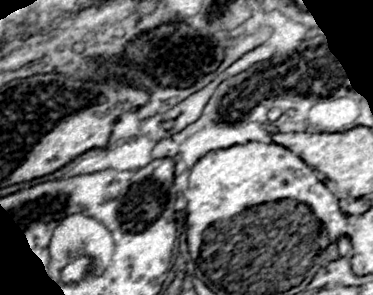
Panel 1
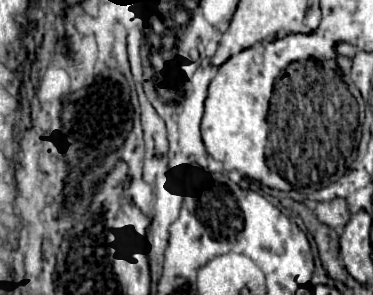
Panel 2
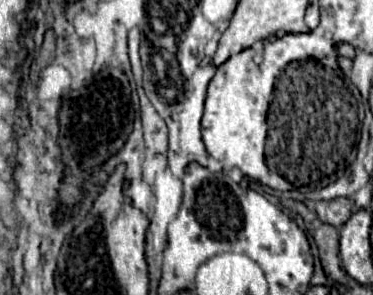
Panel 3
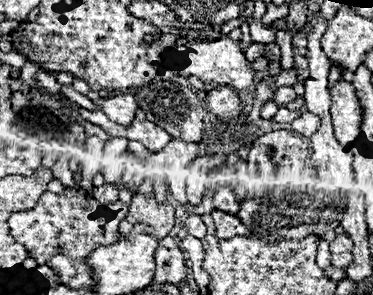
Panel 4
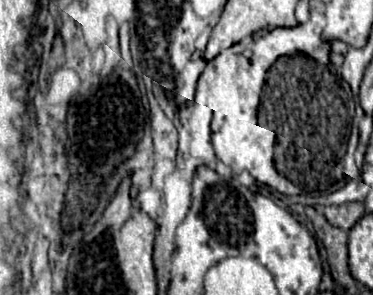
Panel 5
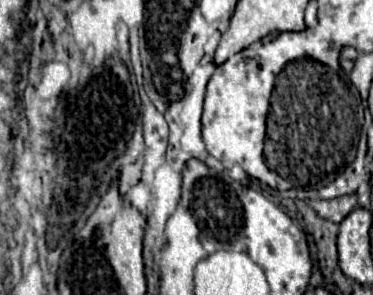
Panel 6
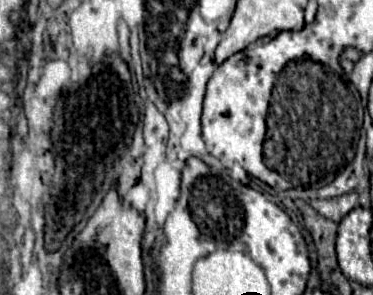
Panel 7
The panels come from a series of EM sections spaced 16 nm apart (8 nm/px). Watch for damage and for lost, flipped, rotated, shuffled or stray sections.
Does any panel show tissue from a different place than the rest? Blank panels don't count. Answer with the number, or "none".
4

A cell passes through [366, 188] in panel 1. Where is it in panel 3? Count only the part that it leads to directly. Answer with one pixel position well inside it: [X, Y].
[272, 1]

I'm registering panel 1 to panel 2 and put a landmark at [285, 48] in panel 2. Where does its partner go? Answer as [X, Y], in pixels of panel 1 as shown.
[319, 194]

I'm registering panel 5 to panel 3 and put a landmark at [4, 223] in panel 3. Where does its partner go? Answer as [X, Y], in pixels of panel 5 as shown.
[13, 228]

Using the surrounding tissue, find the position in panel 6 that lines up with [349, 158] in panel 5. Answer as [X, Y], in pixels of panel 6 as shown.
[358, 163]

